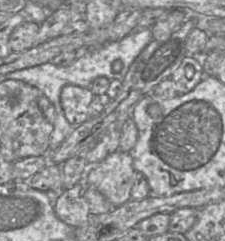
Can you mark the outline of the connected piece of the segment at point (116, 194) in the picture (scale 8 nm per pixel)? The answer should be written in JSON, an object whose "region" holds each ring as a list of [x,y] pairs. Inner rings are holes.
{"region":[[[117,151],[91,166],[84,180],[117,208],[131,200],[131,188],[137,173],[131,154]]]}

